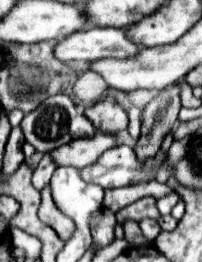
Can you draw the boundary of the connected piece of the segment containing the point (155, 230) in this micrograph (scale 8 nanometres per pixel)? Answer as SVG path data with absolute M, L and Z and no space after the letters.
M150 218L140 220L138 226L140 226L140 230L142 230L142 234L144 234L144 238L146 238L148 242L154 242L156 236L160 234L160 230L162 230L162 228L158 226L158 222L156 222L156 220L150 220Z

